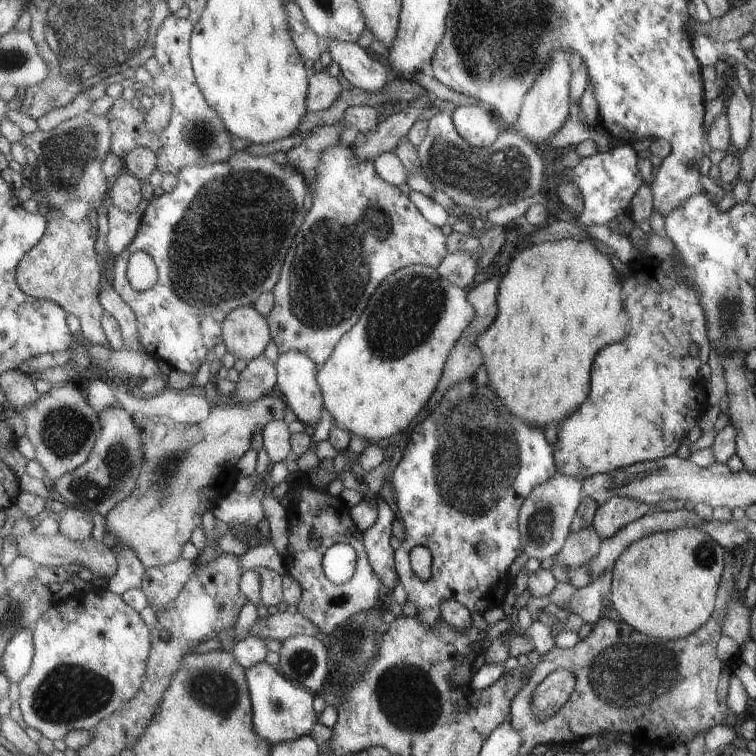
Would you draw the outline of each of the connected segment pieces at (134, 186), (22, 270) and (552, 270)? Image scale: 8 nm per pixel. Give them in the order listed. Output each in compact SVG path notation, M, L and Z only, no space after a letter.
M118 174L112 182L114 186L110 188L108 204L129 213L138 210L138 204L143 199L143 182L130 174Z
M63 214L52 216L47 235L42 238L19 264L17 281L27 295L58 301L69 313L82 321L84 337L91 343L110 347L101 318L105 314L101 305L98 282L102 270L98 264L98 229L86 219L74 222Z
M590 238L578 240L578 242L576 242L576 239L558 240L558 242L544 241L543 243L535 243L515 254L508 265L508 270L501 276L497 294L497 316L493 323L484 332L481 332L480 338L477 340L477 344L484 353L483 364L486 365L490 384L494 384L494 388L498 388L498 392L502 392L502 396L506 396L506 404L510 404L510 408L514 408L511 411L516 416L537 427L544 427L545 424L549 423L548 420L554 420L554 422L558 423L566 419L566 416L570 416L588 398L588 392L590 392L590 366L592 366L594 356L598 354L600 348L604 348L608 344L614 344L620 338L624 340L626 338L626 326L628 326L628 314L624 310L622 294L620 294L622 292L620 290L620 278L618 278L618 272L614 270L614 266L610 264L610 258L604 252L600 252L590 242Z

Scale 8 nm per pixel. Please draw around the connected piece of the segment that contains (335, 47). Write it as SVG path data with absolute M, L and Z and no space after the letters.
M326 39L323 47L330 52L332 60L341 69L341 74L352 86L368 92L378 92L390 82L391 75L386 66L370 57L357 42Z

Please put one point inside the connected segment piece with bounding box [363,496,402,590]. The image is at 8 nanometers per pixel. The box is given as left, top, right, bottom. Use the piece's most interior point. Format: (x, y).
(377, 538)

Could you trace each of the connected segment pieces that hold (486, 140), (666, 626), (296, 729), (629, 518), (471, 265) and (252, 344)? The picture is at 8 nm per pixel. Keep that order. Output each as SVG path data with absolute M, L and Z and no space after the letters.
M457 106L450 115L457 131L474 147L489 147L498 138L498 127L478 106Z
M680 527L676 528L676 530L668 530L668 532L655 532L642 537L640 540L635 540L615 560L612 568L613 573L610 590L611 606L620 614L622 621L627 622L632 628L637 629L641 633L668 640L684 638L706 623L710 615L716 610L717 592L720 588L722 573L725 570L725 553L725 548L721 544L718 544L718 541L715 541L709 534L697 528Z
M265 660L246 669L250 700L253 704L254 732L272 746L300 739L304 734L310 734L316 722L316 714L312 710L312 702L314 702L312 691L304 686L290 684L288 680L282 678L282 675L276 672L276 666L270 666Z
M613 496L606 503L598 506L592 526L601 539L609 539L616 535L622 527L650 512L652 512L652 506L645 502L628 497Z
M455 252L446 255L446 258L436 269L443 279L468 290L474 280L474 275L478 271L478 266L470 253Z
M236 307L229 312L222 326L227 351L237 358L253 359L263 354L273 338L268 318L253 307Z

